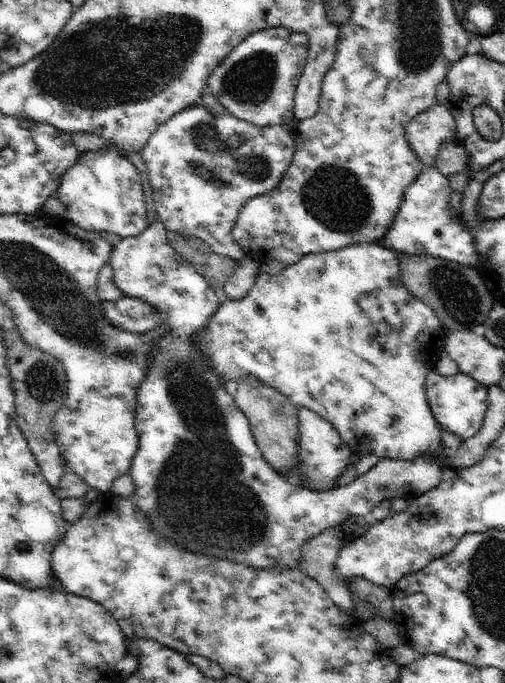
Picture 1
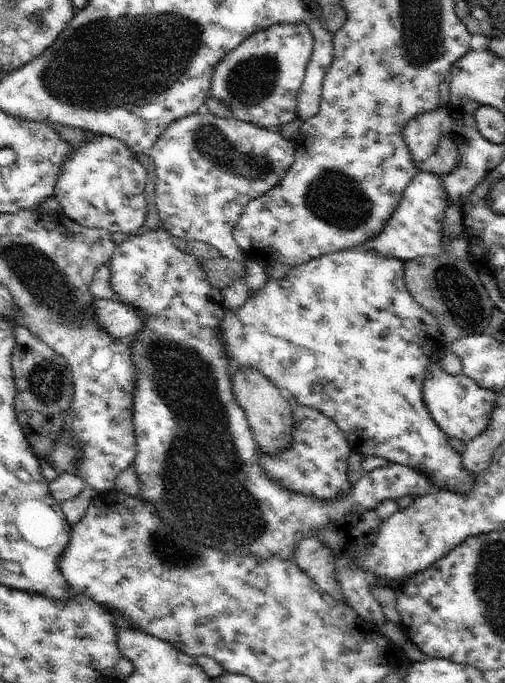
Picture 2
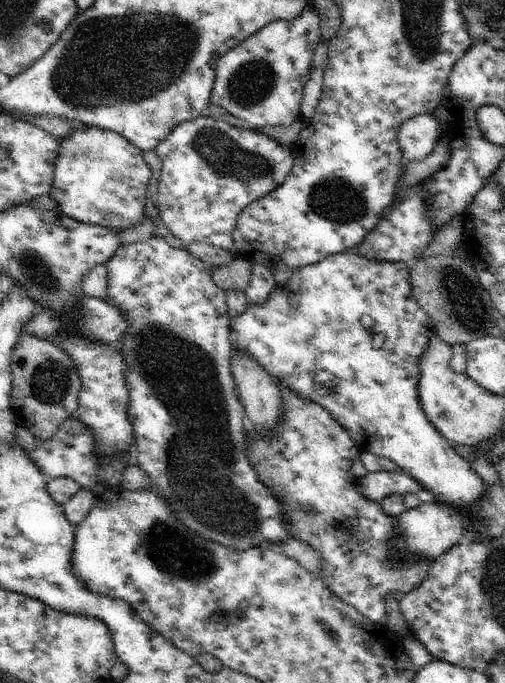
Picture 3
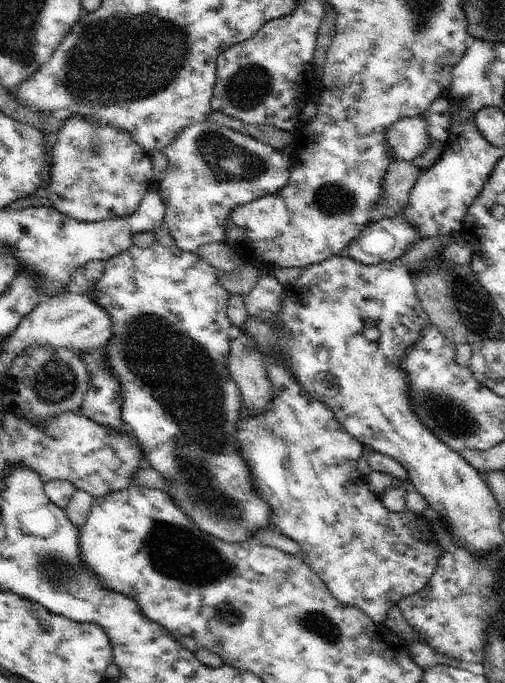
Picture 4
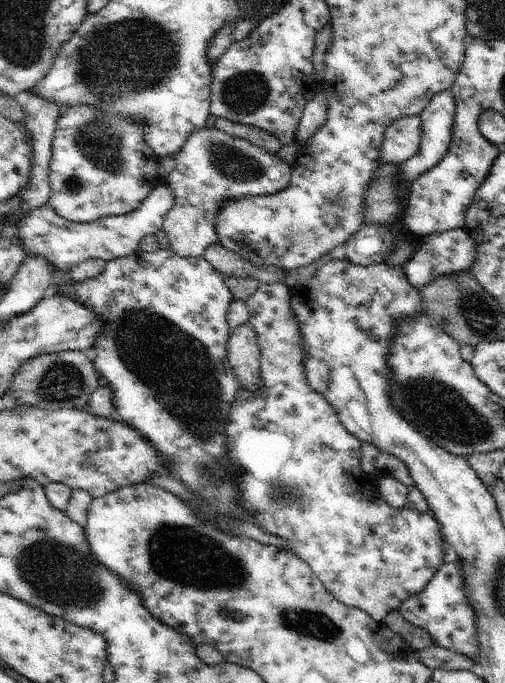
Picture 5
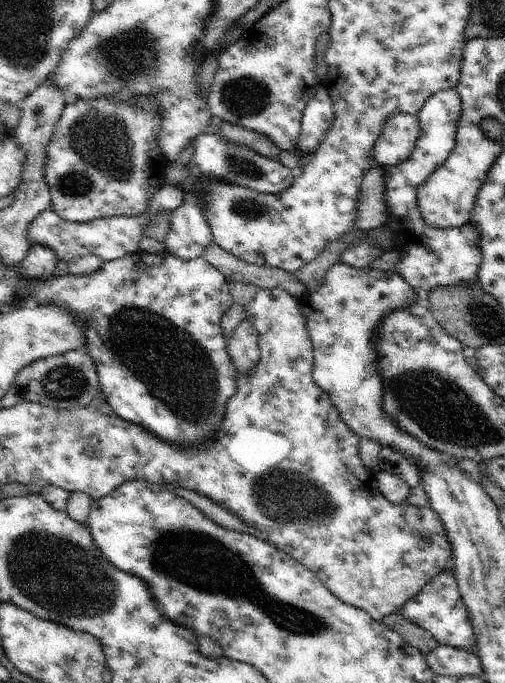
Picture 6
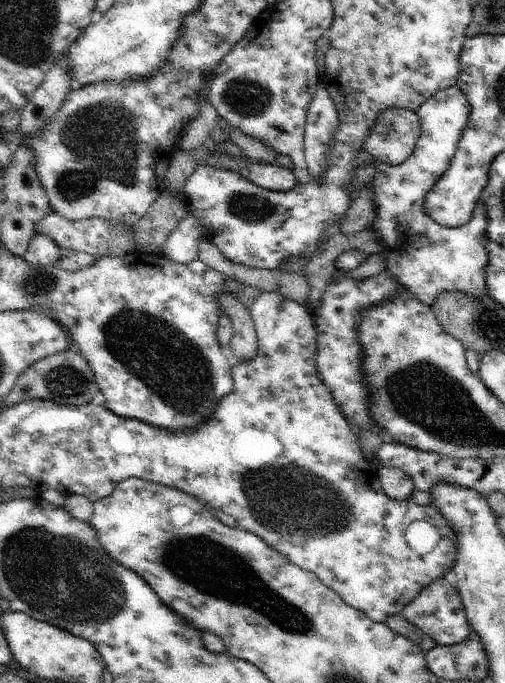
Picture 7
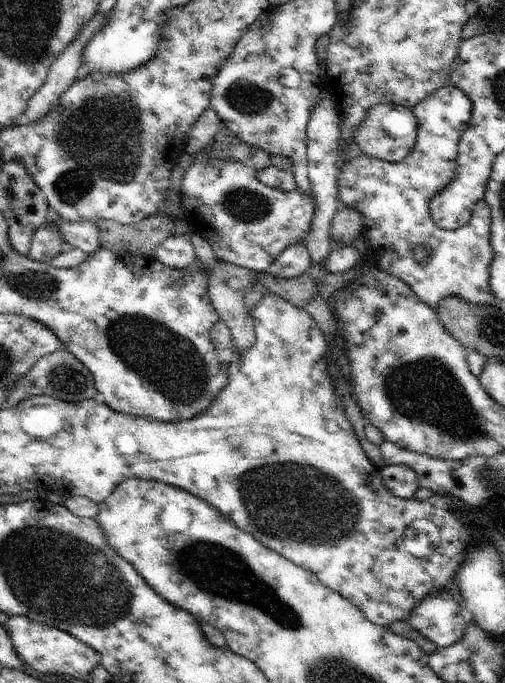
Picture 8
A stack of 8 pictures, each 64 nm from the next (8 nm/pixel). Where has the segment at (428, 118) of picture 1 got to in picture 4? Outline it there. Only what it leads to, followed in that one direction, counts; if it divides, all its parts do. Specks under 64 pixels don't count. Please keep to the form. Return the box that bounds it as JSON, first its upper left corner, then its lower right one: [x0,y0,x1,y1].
[386,115,430,161]

